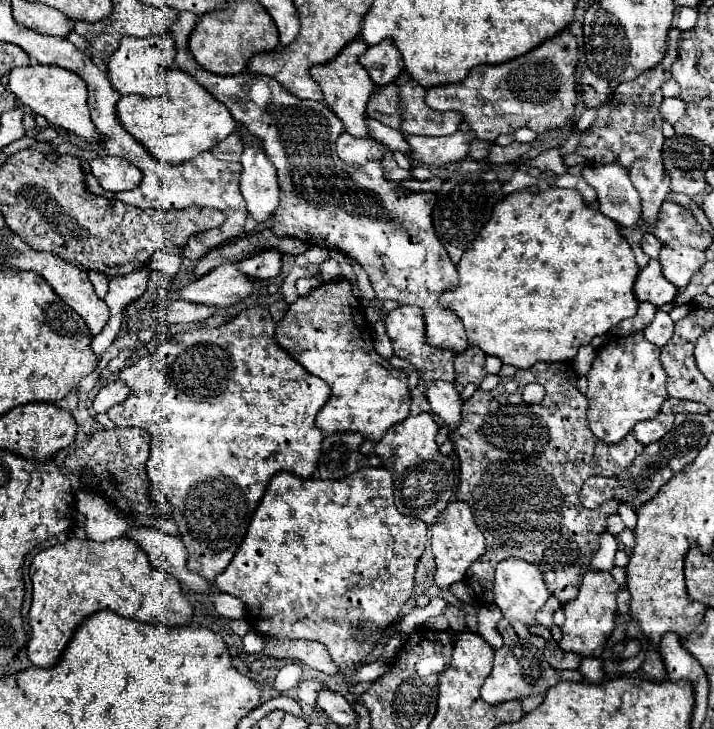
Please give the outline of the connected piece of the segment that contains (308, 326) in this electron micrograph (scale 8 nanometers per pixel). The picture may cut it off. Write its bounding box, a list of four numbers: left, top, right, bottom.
[276,279,410,441]

